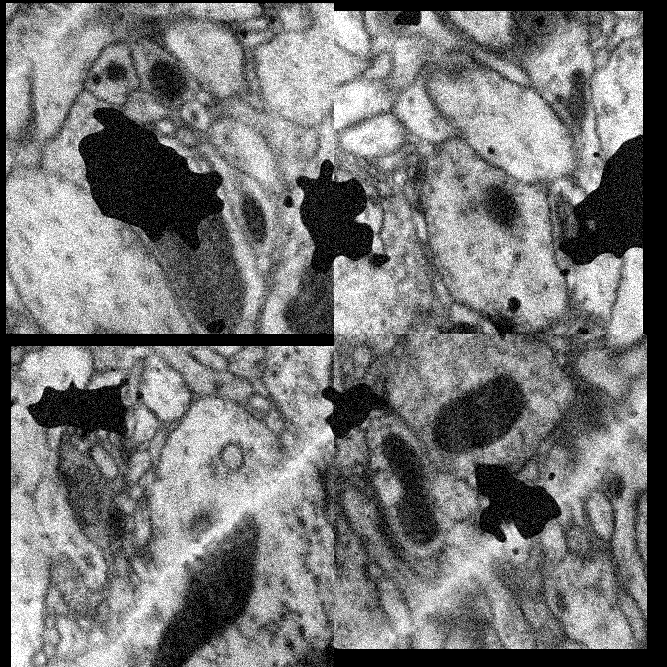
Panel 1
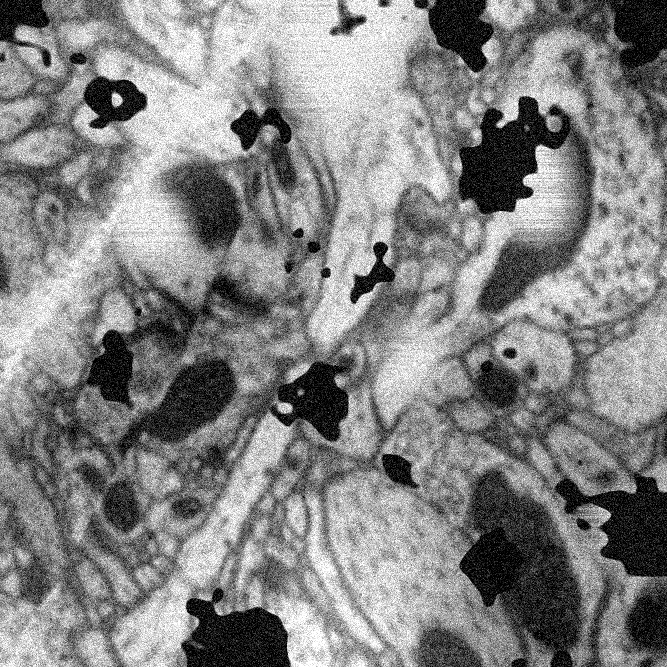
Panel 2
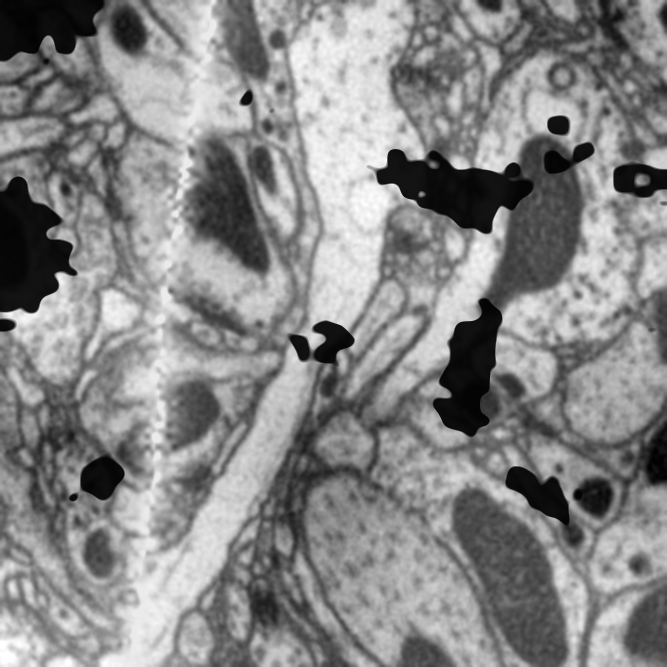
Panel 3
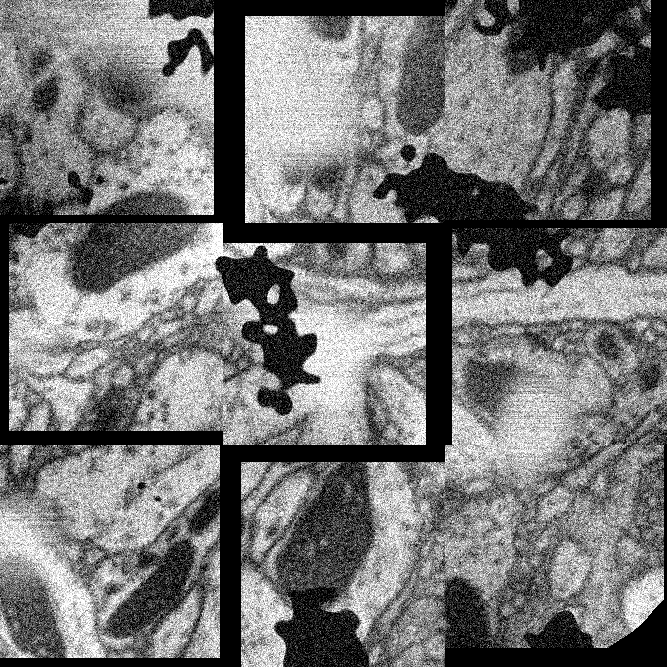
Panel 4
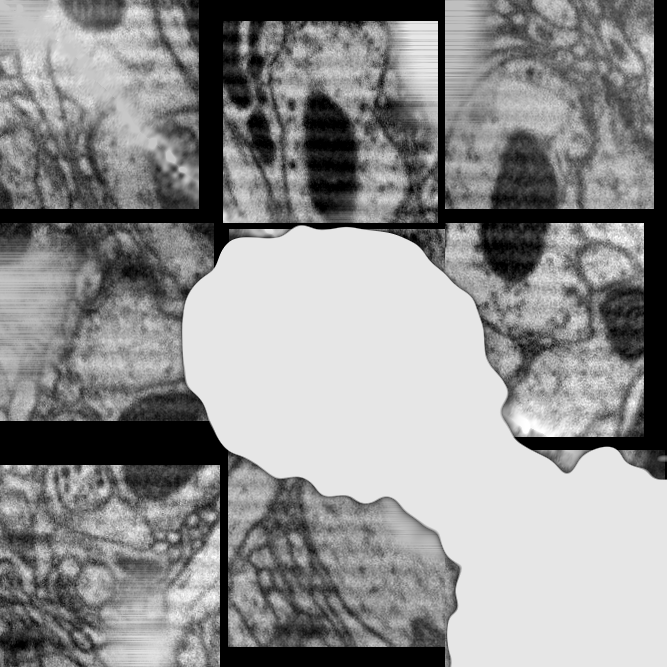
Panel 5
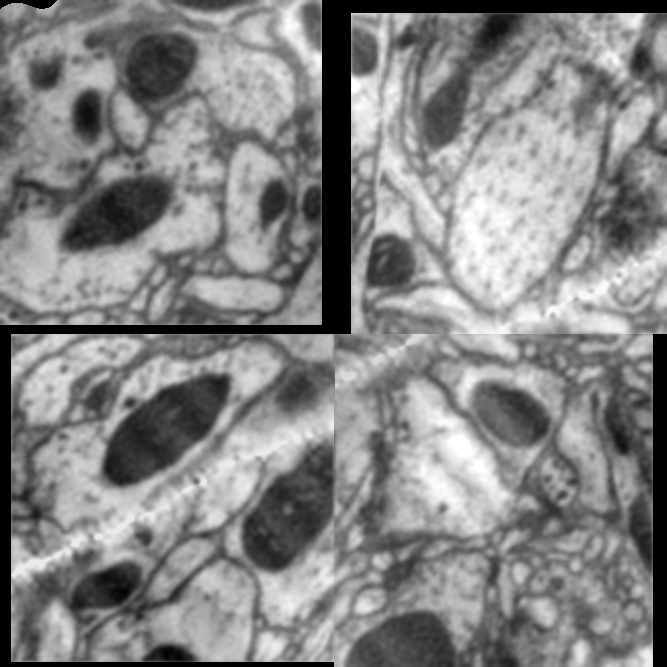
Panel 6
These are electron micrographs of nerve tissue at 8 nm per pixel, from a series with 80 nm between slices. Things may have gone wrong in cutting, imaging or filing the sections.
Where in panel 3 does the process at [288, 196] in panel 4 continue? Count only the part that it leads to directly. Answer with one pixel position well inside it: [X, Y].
[521, 373]

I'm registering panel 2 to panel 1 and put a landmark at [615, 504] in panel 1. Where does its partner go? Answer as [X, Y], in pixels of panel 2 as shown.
[310, 503]

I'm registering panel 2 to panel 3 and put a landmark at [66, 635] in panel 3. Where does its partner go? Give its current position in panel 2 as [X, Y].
[83, 597]

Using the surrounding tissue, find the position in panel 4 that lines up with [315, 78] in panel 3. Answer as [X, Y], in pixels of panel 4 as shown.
[152, 505]

